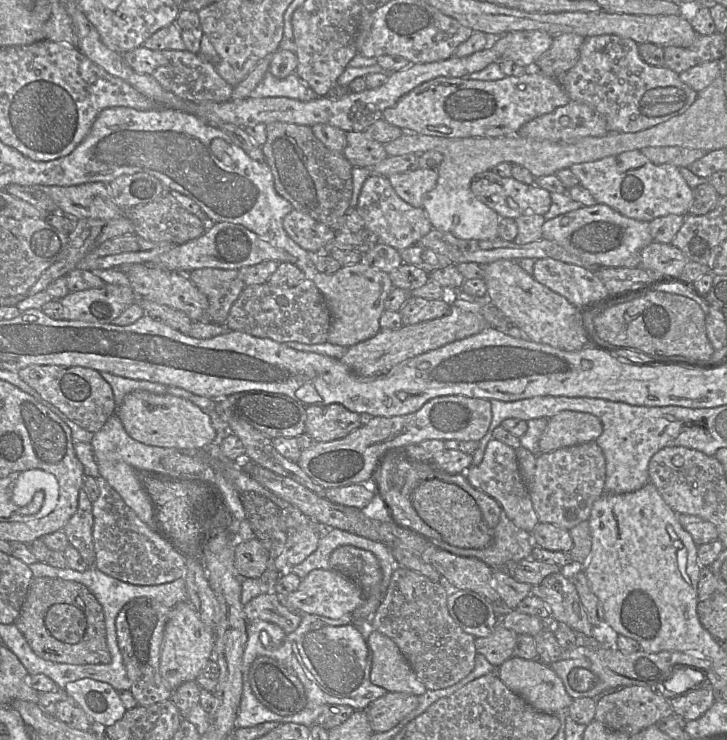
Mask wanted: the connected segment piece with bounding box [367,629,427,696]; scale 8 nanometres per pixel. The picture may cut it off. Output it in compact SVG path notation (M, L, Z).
M373 630L367 639L371 650L372 684L391 692L423 695L427 688L416 676L396 643L385 634Z

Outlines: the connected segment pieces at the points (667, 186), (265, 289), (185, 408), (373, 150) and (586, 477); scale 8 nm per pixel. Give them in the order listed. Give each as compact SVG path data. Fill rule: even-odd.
M640 150L625 151L596 161L574 164L570 169L597 203L608 205L628 218L649 222L669 214L689 214L693 189L689 187L679 168L672 164L654 164Z
M310 278L294 287L279 287L268 282L245 286L226 321L228 330L269 338L279 343L296 341L304 344L327 342L330 325L331 314L324 296Z
M133 391L125 396L116 415L131 438L150 446L177 450L206 449L216 437L207 413L190 400L170 394Z
M365 131L347 132L343 155L353 167L371 169L388 157L382 143L370 138Z
M596 441L538 454L528 492L539 522L570 530L588 520L593 503L605 493L605 474L605 458Z

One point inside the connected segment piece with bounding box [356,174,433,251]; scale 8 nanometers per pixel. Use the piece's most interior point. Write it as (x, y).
(396, 223)

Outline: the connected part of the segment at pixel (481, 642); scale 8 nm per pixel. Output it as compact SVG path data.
M497 624L490 636L475 639L476 651L485 656L489 663L499 667L513 656L517 637L515 631Z

